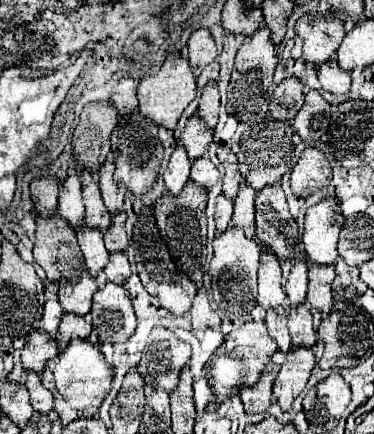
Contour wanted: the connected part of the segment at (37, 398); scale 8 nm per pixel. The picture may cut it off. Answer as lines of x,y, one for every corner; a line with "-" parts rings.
35,372
27,374
27,382
25,382
29,394
31,394
31,406
35,412
39,414
51,414
53,412
53,394
49,394
43,384
41,378

